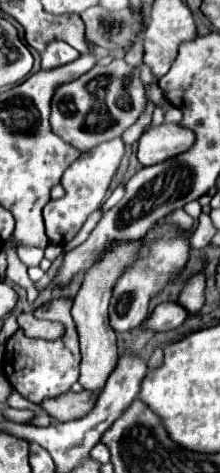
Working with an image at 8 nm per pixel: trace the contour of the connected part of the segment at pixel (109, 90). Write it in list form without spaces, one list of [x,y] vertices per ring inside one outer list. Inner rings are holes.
[[[114,59],[110,65],[96,65],[72,83],[60,85],[52,101],[52,131],[66,143],[74,145],[80,153],[98,147],[98,143],[120,137],[132,127],[146,109],[144,85],[138,77],[138,69],[124,59]]]

